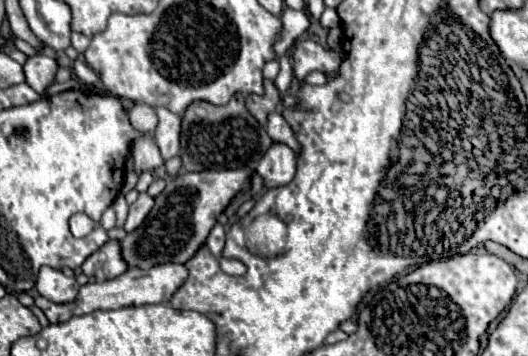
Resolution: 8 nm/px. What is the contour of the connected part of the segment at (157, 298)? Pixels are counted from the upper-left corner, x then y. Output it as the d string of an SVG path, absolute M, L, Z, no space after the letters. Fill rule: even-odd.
M166 262L166 264L156 264L148 270L142 268L130 268L128 272L124 272L120 278L116 280L106 280L106 282L90 282L86 286L80 288L78 296L74 302L70 304L56 304L50 302L42 296L34 298L34 304L46 314L46 318L52 324L58 322L68 322L74 316L84 316L90 314L94 310L110 310L110 308L122 308L122 306L142 306L142 304L160 304L160 302L168 302L170 296L182 286L182 282L188 276L188 268L184 264L174 264L174 262Z

